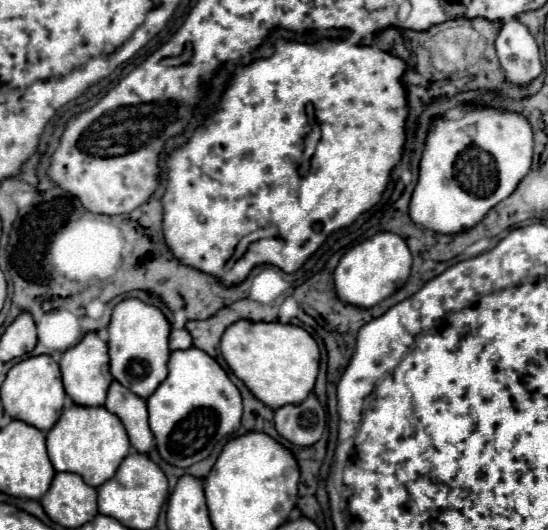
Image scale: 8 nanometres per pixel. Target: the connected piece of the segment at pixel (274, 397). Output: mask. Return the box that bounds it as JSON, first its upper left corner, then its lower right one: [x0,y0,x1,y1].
[220,320,320,408]

